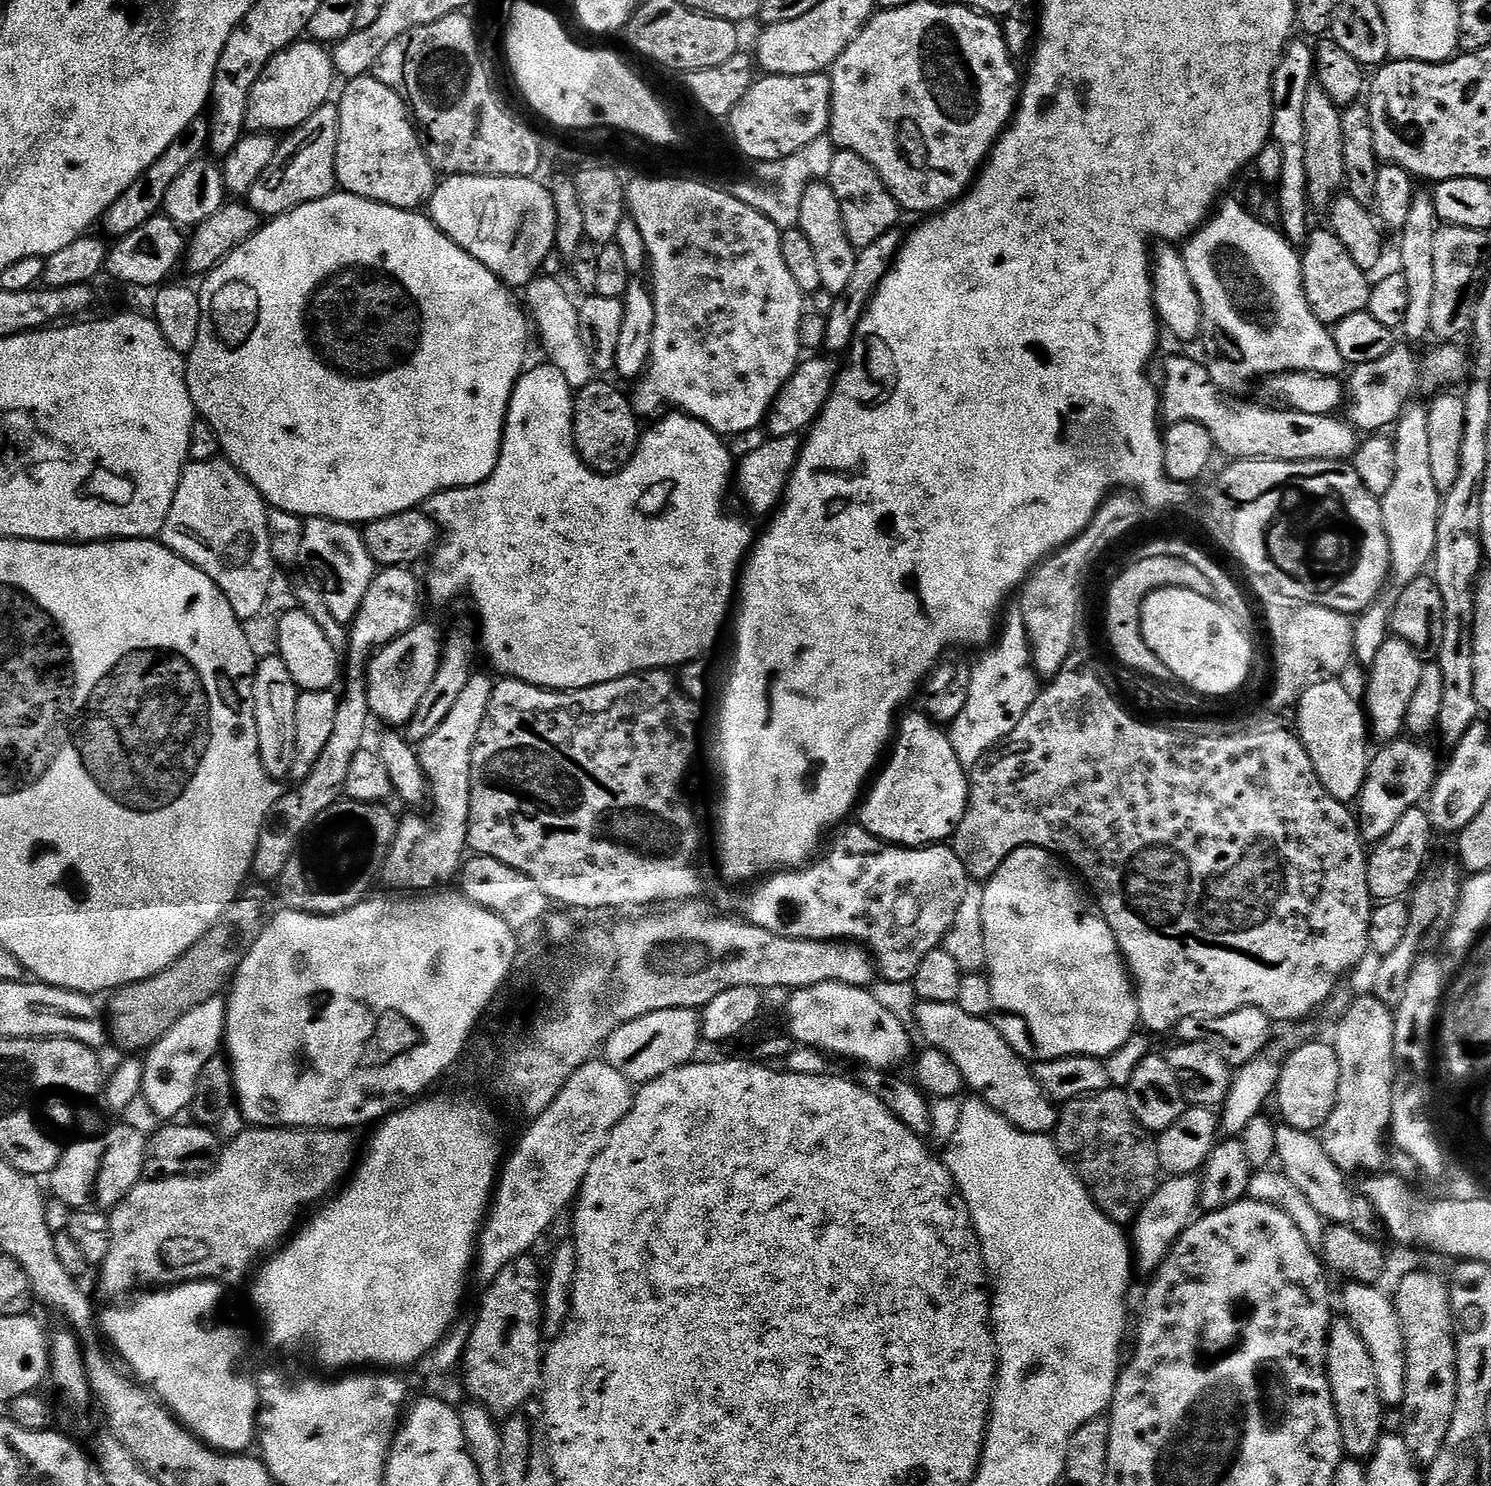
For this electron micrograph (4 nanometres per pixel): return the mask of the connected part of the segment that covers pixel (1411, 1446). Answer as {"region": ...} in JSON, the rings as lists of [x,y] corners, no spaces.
{"region":[[[1408,1272],[1400,1280],[1400,1285],[1396,1288],[1396,1296],[1394,1292],[1394,1303],[1396,1313],[1398,1314],[1398,1322],[1402,1326],[1402,1338],[1404,1339],[1404,1349],[1406,1350],[1406,1394],[1404,1395],[1403,1404],[1399,1405],[1404,1419],[1402,1435],[1406,1442],[1406,1450],[1412,1455],[1412,1459],[1417,1465],[1427,1466],[1434,1462],[1434,1458],[1438,1458],[1438,1450],[1442,1450],[1442,1442],[1446,1442],[1446,1430],[1450,1430],[1450,1417],[1454,1414],[1454,1394],[1456,1393],[1456,1343],[1454,1342],[1454,1334],[1452,1333],[1452,1314],[1451,1304],[1448,1301],[1448,1287],[1445,1277],[1435,1276],[1432,1272]]]}

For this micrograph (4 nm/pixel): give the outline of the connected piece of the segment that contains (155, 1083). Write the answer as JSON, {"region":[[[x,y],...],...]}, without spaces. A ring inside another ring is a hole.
{"region":[[[223,995],[210,998],[210,1002],[202,1002],[202,1006],[194,1006],[190,1014],[182,1014],[174,1026],[159,1040],[153,1048],[147,1049],[143,1057],[144,1062],[144,1091],[142,1093],[143,1103],[148,1103],[148,1108],[156,1116],[161,1116],[161,1121],[172,1122],[189,1111],[192,1107],[194,1090],[198,1086],[198,1078],[202,1074],[202,1066],[210,1062],[221,1051],[225,1043],[225,1028],[227,1026],[228,1001]]]}

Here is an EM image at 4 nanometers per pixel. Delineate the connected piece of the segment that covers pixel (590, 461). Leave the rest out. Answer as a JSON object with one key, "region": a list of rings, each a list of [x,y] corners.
{"region":[[[593,378],[575,393],[572,405],[572,434],[576,437],[576,453],[580,461],[601,476],[613,476],[621,472],[632,460],[640,446],[641,421],[633,401],[620,388],[607,384],[607,379]]]}

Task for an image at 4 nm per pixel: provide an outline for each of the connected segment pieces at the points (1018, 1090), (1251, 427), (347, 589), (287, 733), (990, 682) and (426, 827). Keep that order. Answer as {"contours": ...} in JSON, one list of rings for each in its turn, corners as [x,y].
{"contours":[[[[925,1000],[917,1003],[916,1024],[924,1035],[924,1044],[942,1050],[962,1070],[962,1078],[979,1099],[985,1100],[1015,1128],[1039,1136],[1051,1133],[1056,1126],[1058,1108],[1036,1080],[1029,1061],[1013,1050],[991,1019],[966,1014],[959,1004]]],[[[1188,354],[1169,356],[1164,360],[1164,384],[1162,380],[1162,399],[1160,410],[1163,419],[1168,424],[1178,422],[1198,422],[1210,430],[1214,438],[1217,453],[1222,457],[1228,456],[1234,460],[1285,460],[1298,462],[1299,460],[1343,460],[1347,461],[1358,447],[1358,433],[1347,419],[1339,415],[1319,416],[1318,414],[1302,414],[1294,412],[1284,406],[1263,408],[1260,404],[1231,404],[1229,397],[1221,392],[1212,380],[1211,371],[1203,368],[1196,360],[1191,360]]],[[[317,516],[307,517],[302,530],[299,563],[309,568],[307,571],[320,588],[322,598],[326,598],[330,614],[334,614],[338,622],[351,625],[352,619],[358,614],[358,606],[362,606],[362,598],[366,598],[366,590],[370,590],[370,582],[378,571],[378,566],[370,558],[370,550],[366,550],[363,531],[355,524],[343,524]]],[[[271,654],[256,665],[254,678],[254,710],[258,726],[258,750],[266,774],[276,782],[288,780],[294,766],[294,709],[298,706],[301,691],[296,687],[286,662],[278,654]]],[[[1019,610],[1010,612],[1003,617],[994,643],[979,653],[980,661],[972,664],[970,698],[966,698],[962,714],[947,729],[950,746],[954,746],[954,754],[958,754],[958,762],[966,770],[975,768],[993,748],[1007,740],[1018,722],[1026,718],[1026,710],[1030,710],[1042,687],[1032,664],[1032,647],[1022,614]]],[[[473,674],[462,690],[458,703],[451,708],[446,722],[430,734],[418,746],[420,765],[428,779],[430,804],[436,809],[427,820],[424,816],[408,816],[396,825],[396,837],[390,854],[384,863],[383,883],[392,888],[404,888],[408,894],[424,894],[439,889],[457,879],[466,859],[468,823],[470,822],[470,794],[472,793],[472,755],[474,742],[478,742],[478,730],[486,719],[486,710],[494,680],[488,676]]]]}

